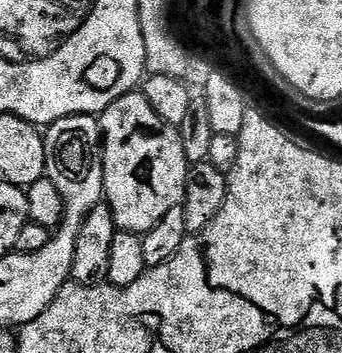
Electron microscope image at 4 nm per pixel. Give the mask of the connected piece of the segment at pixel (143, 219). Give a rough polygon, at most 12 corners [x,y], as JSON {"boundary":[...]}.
{"boundary":[[141,92],[101,115],[103,193],[147,233],[185,196],[180,131]]}

